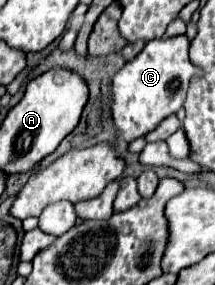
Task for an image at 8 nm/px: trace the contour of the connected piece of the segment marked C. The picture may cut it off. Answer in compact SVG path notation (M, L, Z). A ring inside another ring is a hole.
M161 37L145 43L143 51L125 63L113 77L113 105L111 115L117 127L117 139L131 143L137 137L153 131L165 117L177 113L187 97L189 79L199 75L199 67L189 59L189 37Z

